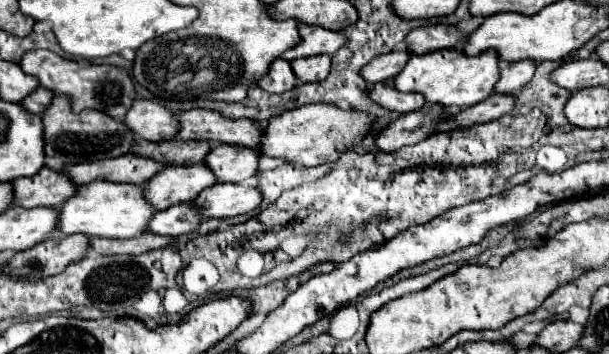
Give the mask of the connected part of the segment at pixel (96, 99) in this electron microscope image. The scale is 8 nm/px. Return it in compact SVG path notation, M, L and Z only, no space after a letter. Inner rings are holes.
M30 51L18 63L24 73L38 79L40 87L46 87L52 93L62 93L70 97L70 107L74 113L84 109L98 109L106 115L114 117L116 121L124 121L136 93L132 79L126 69L112 67L112 65L96 65L96 63L80 63L74 59L64 59L52 51Z

